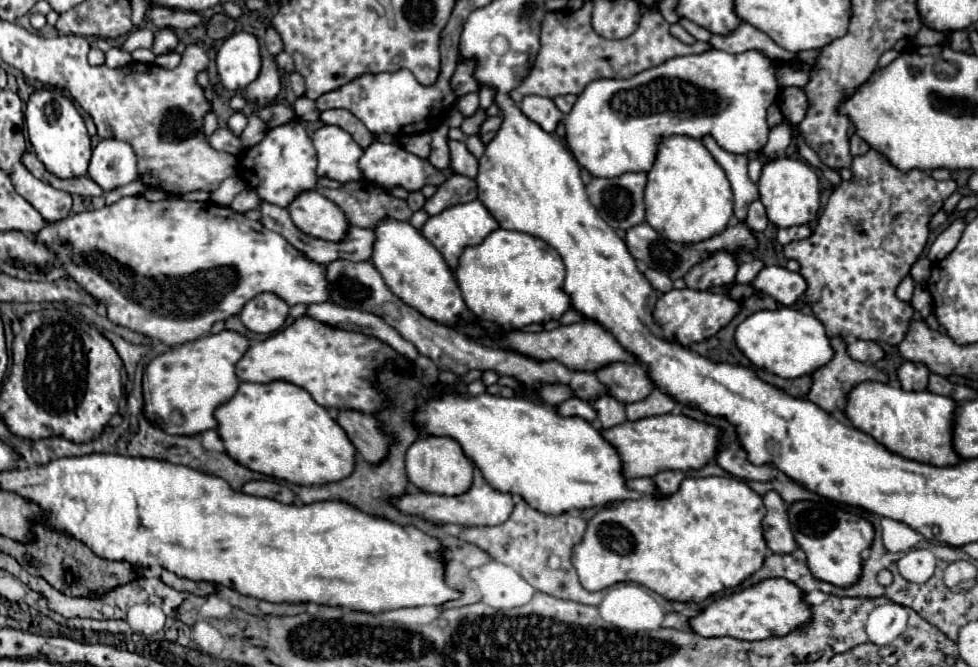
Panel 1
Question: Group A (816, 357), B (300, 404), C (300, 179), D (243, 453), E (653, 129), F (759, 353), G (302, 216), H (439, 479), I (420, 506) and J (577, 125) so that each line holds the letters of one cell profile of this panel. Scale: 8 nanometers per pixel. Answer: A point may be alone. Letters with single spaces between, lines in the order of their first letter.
A F
B D
C
E J
G
H
I

